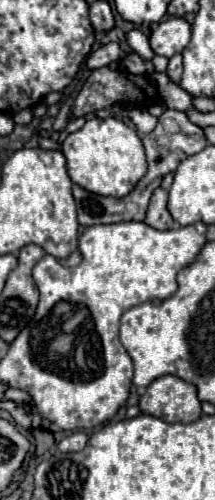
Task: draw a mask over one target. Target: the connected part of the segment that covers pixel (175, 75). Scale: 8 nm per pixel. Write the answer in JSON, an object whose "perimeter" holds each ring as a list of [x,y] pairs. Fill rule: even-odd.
{"perimeter":[[[176,54],[176,56],[170,58],[166,74],[168,74],[168,78],[170,78],[174,84],[180,82],[180,78],[182,78],[182,56],[180,56],[180,54]]]}

